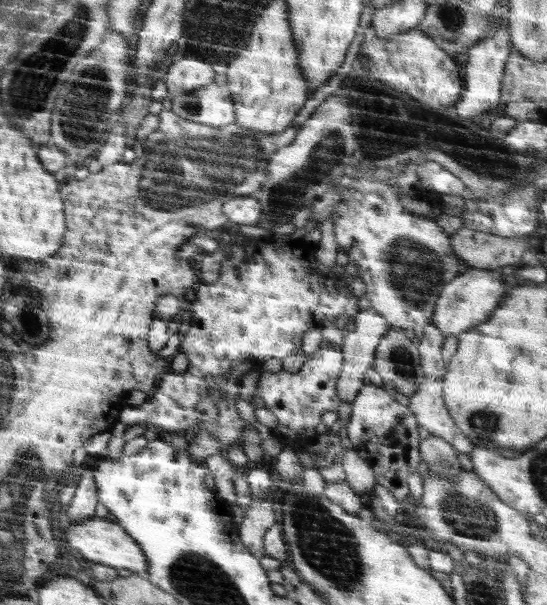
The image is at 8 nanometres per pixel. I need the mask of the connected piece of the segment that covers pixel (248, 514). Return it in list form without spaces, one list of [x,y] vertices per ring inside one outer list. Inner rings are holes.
[[[276,486],[270,489],[270,493],[262,501],[253,501],[248,509],[244,511],[244,519],[239,529],[239,534],[243,538],[243,543],[247,543],[247,549],[255,553],[255,556],[261,559],[266,553],[264,549],[264,535],[267,529],[276,522],[275,512],[273,510],[274,499],[271,492],[274,492]]]

